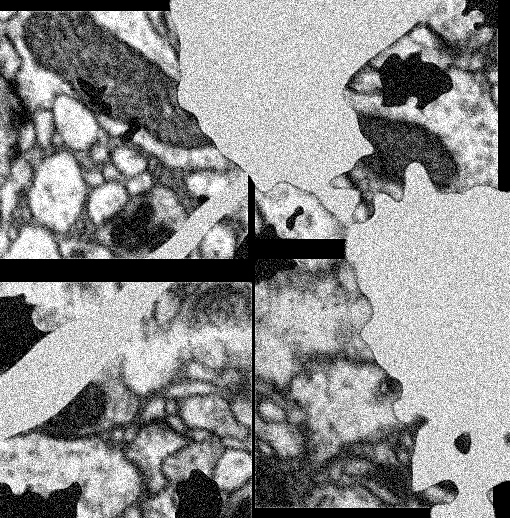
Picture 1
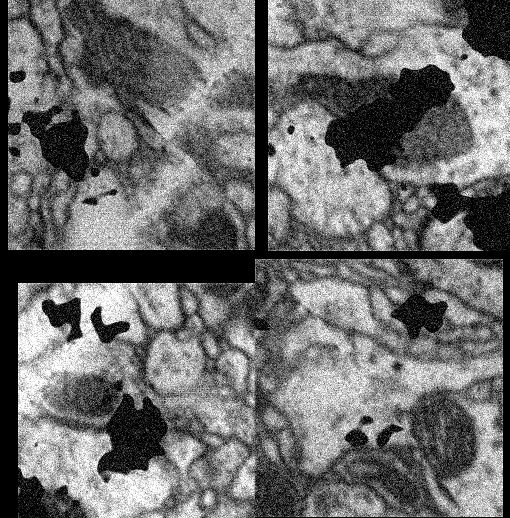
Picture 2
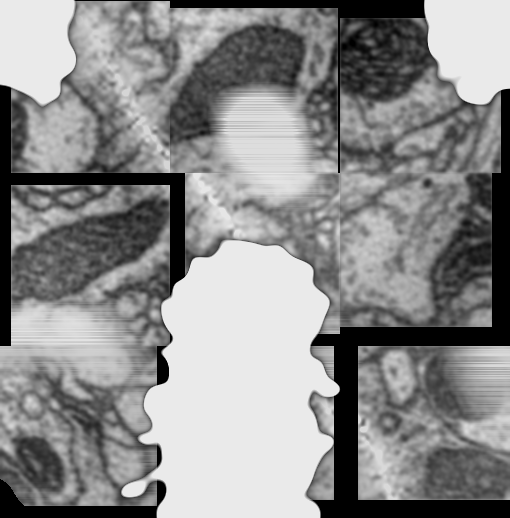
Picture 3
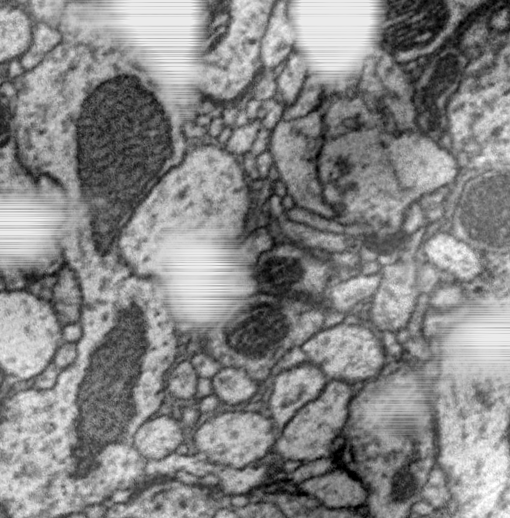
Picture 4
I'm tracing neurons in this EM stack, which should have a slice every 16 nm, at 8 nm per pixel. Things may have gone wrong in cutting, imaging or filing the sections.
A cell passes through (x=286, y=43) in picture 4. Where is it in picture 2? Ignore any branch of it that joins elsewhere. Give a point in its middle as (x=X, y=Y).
(x=459, y=315)

